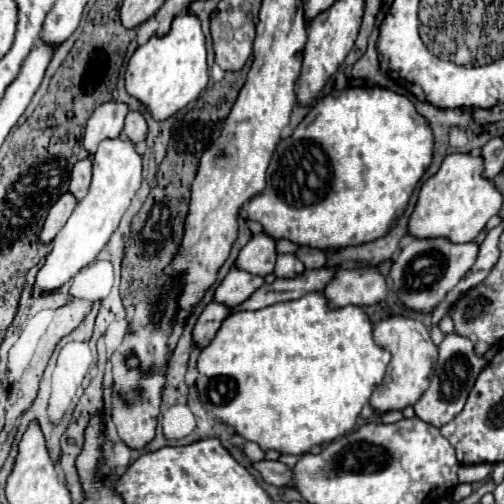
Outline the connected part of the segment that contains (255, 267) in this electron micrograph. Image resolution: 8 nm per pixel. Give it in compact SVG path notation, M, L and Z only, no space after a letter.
M267 234L253 236L239 252L235 266L257 276L267 276L275 268L275 240L269 238Z

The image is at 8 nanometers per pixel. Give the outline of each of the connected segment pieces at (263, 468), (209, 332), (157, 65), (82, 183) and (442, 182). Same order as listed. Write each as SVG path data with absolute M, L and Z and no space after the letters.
M261 460L261 462L255 462L253 468L261 474L261 478L263 478L267 484L273 484L273 486L287 486L287 484L291 484L293 472L291 472L289 466L285 466L285 464L281 464L281 462Z
M211 302L207 304L207 308L201 312L201 316L197 318L195 326L193 326L193 344L199 348L207 348L211 344L211 340L215 338L221 322L231 314L231 310L225 304L217 304Z
M193 14L177 16L167 36L151 36L147 44L139 46L129 60L125 72L127 94L137 98L153 120L167 120L189 102L197 100L209 82L205 36L201 32L199 18Z
M85 158L73 166L69 192L75 196L75 200L83 200L89 190L89 184L91 184L91 160Z
M449 154L437 174L423 182L413 214L409 216L407 232L411 236L433 238L445 236L453 244L473 242L485 224L499 212L503 196L495 190L491 180L481 176L483 160L469 154Z

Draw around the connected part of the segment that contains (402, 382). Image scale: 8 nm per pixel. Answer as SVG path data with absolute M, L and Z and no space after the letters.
M391 316L377 322L373 326L373 340L377 346L391 352L391 362L387 368L387 378L373 390L369 404L377 414L385 414L389 410L401 412L407 406L413 406L427 390L433 364L437 362L437 346L431 342L427 328L419 320L403 316Z

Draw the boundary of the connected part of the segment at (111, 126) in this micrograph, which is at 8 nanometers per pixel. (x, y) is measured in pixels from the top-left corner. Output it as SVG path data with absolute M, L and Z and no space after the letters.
M107 102L95 108L91 118L87 120L87 128L83 134L83 148L89 152L89 156L95 154L99 142L107 138L117 138L121 134L127 112L129 108L119 102Z

